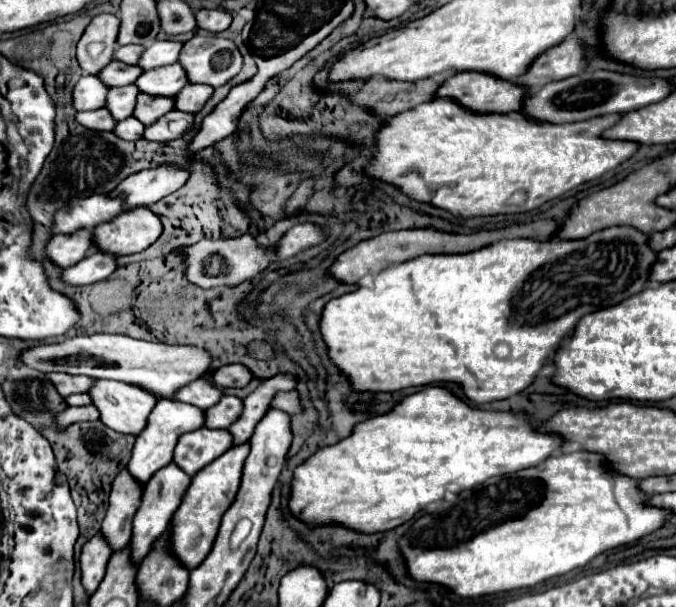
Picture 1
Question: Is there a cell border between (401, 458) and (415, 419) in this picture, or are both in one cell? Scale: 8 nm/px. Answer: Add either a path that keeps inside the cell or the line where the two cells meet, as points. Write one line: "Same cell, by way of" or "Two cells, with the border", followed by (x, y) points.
Same cell, by way of (403, 437)

